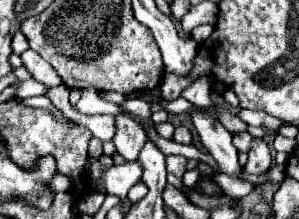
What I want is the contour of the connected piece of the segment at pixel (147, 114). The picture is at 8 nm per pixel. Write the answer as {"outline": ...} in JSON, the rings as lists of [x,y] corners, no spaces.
{"outline":[[[127,100],[123,106],[127,110],[131,110],[133,114],[139,114],[141,118],[151,122],[151,104],[149,102],[145,102],[145,100]]]}

